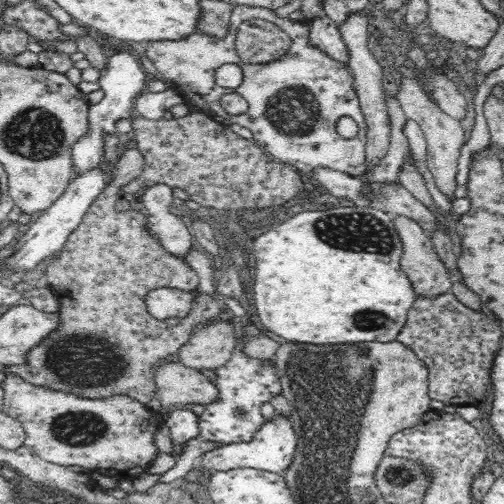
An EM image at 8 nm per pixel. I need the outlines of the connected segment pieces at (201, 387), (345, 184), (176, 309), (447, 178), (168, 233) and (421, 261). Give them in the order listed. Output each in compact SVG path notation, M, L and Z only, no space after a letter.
M176 362L164 364L156 372L156 398L162 402L164 412L172 404L190 404L190 406L212 406L222 402L222 394L208 376L198 370L184 368Z
M316 166L310 170L310 176L316 178L320 184L324 184L328 188L328 192L338 198L348 198L348 200L356 202L356 206L374 206L374 202L368 202L362 196L360 178L356 178L348 172L338 172L338 170L332 170L326 166Z
M152 290L148 294L148 310L152 310L152 318L156 320L170 320L170 318L184 318L192 310L192 296L180 290Z
M406 78L404 80L404 86L402 86L402 92L398 92L396 96L406 112L406 118L416 122L422 130L422 138L426 138L428 142L428 166L434 174L434 180L436 180L436 186L438 186L438 192L448 200L450 208L448 208L448 214L450 216L458 216L454 210L452 210L452 202L456 200L456 188L458 188L458 182L456 182L456 174L458 174L458 158L460 158L460 150L462 146L466 144L466 138L464 138L464 130L460 126L458 120L450 118L448 114L444 114L444 110L436 108L424 94L424 90L418 86L418 82L412 78Z
M156 184L144 190L142 204L148 212L144 230L150 238L154 238L160 244L160 248L164 248L164 252L186 262L186 258L190 256L194 234L184 220L170 212L172 200L174 198L170 186Z
M398 218L396 222L396 232L402 240L402 256L400 256L400 266L402 266L402 272L404 276L408 278L410 282L410 288L414 292L416 298L424 298L424 300L436 300L444 294L448 294L452 290L452 282L450 282L450 274L444 266L444 262L440 260L440 256L436 254L434 250L434 244L432 244L432 238L428 238L418 222L412 222L408 218Z

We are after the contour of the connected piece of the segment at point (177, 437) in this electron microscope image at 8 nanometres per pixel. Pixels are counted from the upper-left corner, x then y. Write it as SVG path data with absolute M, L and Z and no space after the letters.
M176 410L166 418L166 426L170 428L170 442L172 442L172 458L180 458L184 454L184 448L190 440L200 438L198 428L198 416L190 410Z

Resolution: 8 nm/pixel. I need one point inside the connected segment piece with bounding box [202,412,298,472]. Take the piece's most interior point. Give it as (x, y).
(273, 448)

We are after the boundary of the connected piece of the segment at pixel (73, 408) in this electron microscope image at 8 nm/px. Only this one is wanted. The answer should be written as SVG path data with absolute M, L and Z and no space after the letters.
M18 378L4 382L4 414L18 420L26 430L26 448L40 460L58 466L82 466L100 470L104 476L136 474L146 470L158 456L152 434L160 428L156 414L128 398L106 402L84 400L72 394L60 394L30 386Z

